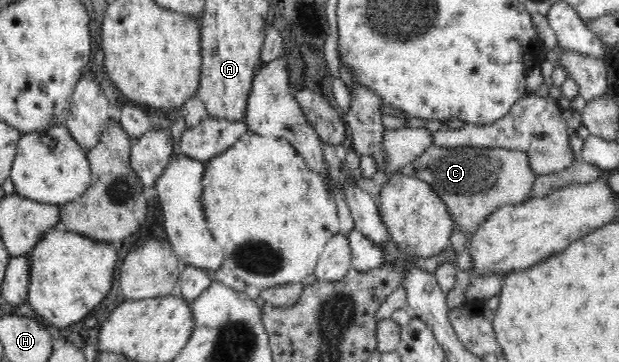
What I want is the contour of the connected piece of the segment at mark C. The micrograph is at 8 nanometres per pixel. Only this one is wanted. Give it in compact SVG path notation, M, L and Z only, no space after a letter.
M431 145L405 165L403 173L428 183L447 206L454 225L465 234L474 232L499 206L516 204L532 197L537 178L529 166L527 154L511 146L461 146L450 149Z

